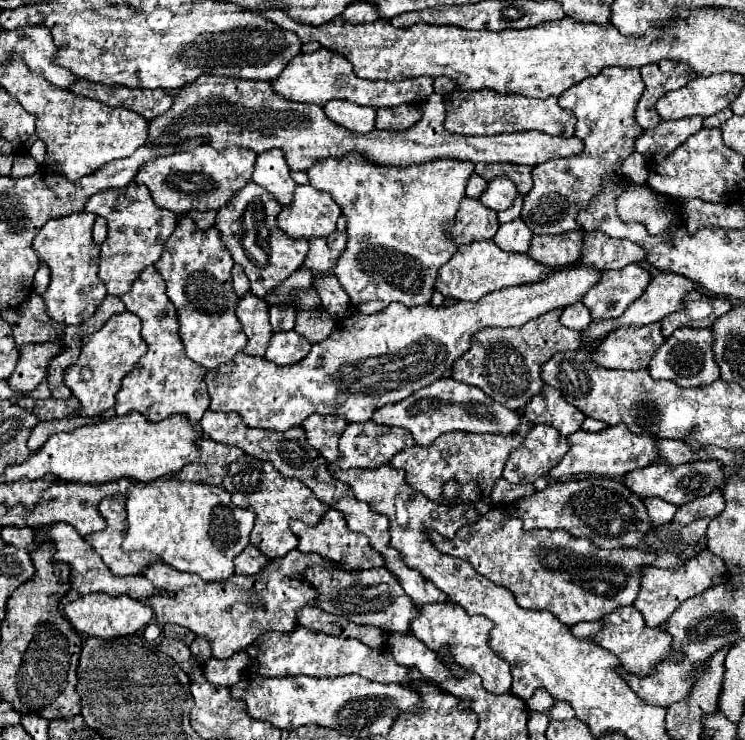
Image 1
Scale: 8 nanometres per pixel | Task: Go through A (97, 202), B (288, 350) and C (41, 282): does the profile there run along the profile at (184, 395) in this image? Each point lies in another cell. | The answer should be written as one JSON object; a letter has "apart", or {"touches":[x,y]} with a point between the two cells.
{"A":{"touches":[136,279]},"B":"apart","C":"apart"}

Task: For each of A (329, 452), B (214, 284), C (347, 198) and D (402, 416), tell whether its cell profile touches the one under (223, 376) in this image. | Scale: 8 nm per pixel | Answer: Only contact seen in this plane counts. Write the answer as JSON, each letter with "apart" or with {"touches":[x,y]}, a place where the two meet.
{"A":{"touches":[324,414]},"B":{"touches":[226,363]},"C":{"touches":[389,304]},"D":{"touches":[407,396]}}

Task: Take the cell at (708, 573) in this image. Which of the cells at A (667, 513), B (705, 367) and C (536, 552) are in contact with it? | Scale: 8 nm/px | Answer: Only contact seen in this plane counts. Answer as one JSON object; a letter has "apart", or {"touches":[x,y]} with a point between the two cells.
{"A":"apart","B":"apart","C":{"touches":[654,566]}}

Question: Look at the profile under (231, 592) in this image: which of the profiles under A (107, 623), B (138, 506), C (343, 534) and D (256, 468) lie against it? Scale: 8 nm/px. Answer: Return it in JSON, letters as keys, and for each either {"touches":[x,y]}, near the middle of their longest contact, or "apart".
{"A":{"touches":[152,610]},"B":{"touches":[195,573]},"C":{"touches":[318,554]},"D":{"touches":[284,555]}}

